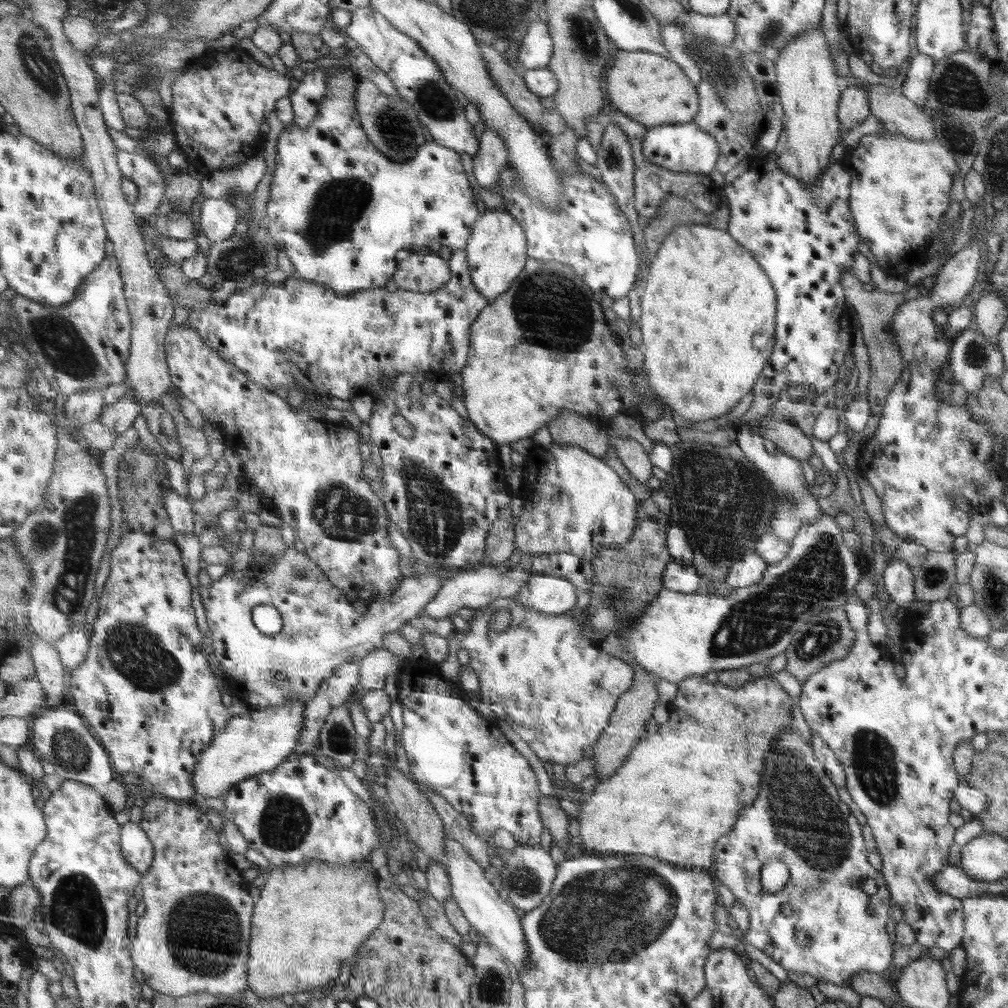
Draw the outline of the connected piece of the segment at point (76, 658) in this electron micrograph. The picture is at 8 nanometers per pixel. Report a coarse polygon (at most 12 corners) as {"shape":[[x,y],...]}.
{"shape":[[88,623],[65,634],[57,647],[67,670],[82,666],[91,651]]}

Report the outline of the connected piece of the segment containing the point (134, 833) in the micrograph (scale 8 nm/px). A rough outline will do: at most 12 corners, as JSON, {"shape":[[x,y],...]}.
{"shape":[[141,824],[123,825],[123,849],[143,875],[157,857],[155,844]]}

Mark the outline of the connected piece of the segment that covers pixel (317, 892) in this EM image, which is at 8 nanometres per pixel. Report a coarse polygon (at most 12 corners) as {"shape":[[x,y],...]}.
{"shape":[[275,866],[253,909],[261,1003],[324,986],[385,920],[371,866]]}

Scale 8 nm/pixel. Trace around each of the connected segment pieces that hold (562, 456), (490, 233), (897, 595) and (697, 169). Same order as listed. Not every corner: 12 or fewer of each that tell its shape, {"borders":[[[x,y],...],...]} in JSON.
{"borders":[[[534,444],[514,525],[523,561],[593,562],[636,496],[582,447]],[[487,210],[465,247],[488,300],[513,286],[528,260],[524,227]],[[905,560],[888,562],[881,577],[899,607],[916,600],[915,576]],[[690,121],[647,127],[642,154],[672,172],[708,175],[720,147]]]}

